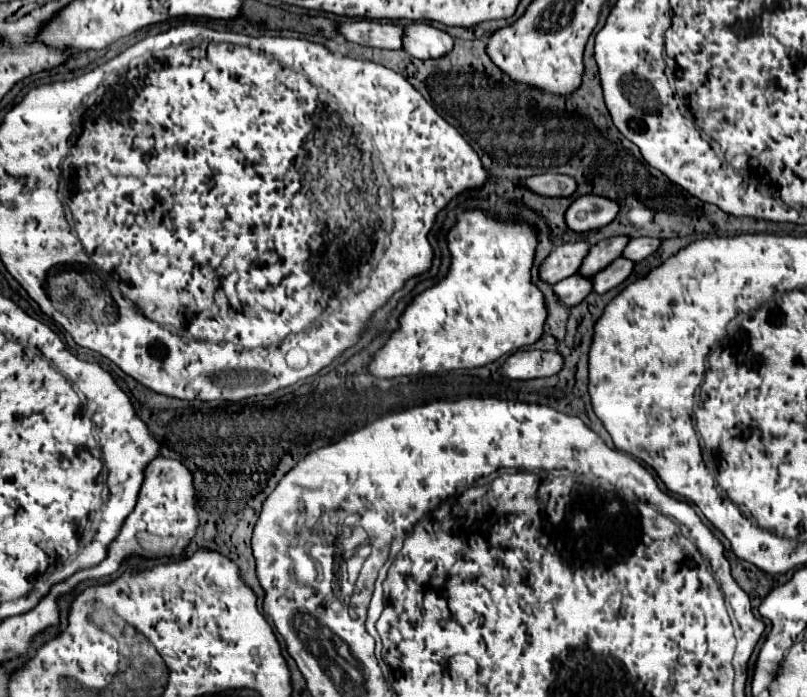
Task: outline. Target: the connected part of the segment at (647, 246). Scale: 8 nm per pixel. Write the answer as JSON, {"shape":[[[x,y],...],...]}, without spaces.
{"shape":[[[635,237],[629,241],[629,245],[625,247],[623,251],[623,257],[639,263],[643,259],[647,259],[649,255],[653,255],[657,249],[661,247],[661,241],[659,239],[653,239],[653,237]]]}

